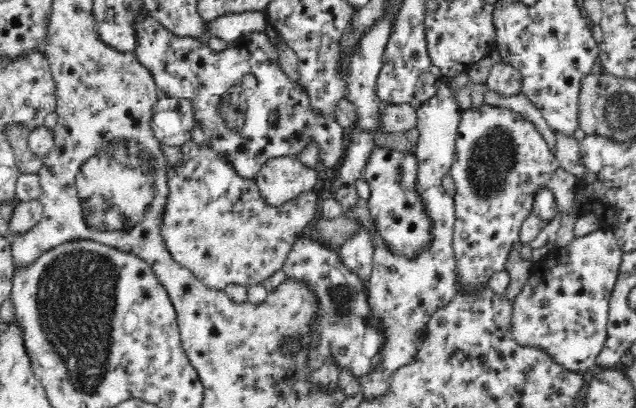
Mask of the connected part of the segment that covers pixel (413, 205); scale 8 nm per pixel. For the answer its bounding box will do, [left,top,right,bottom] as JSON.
[362,147,430,257]

